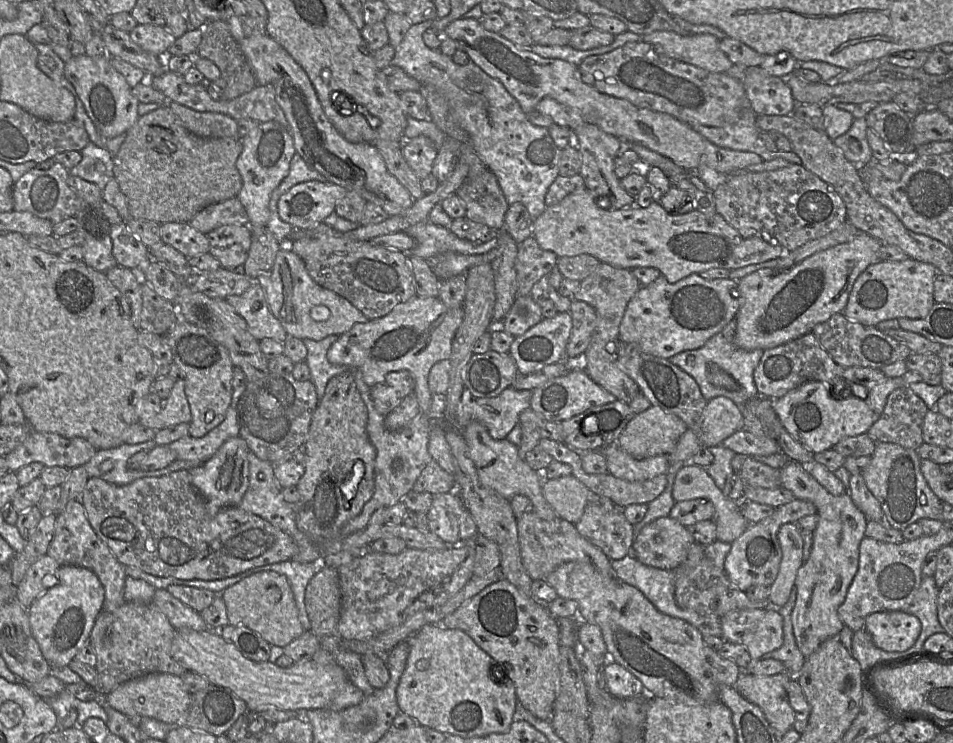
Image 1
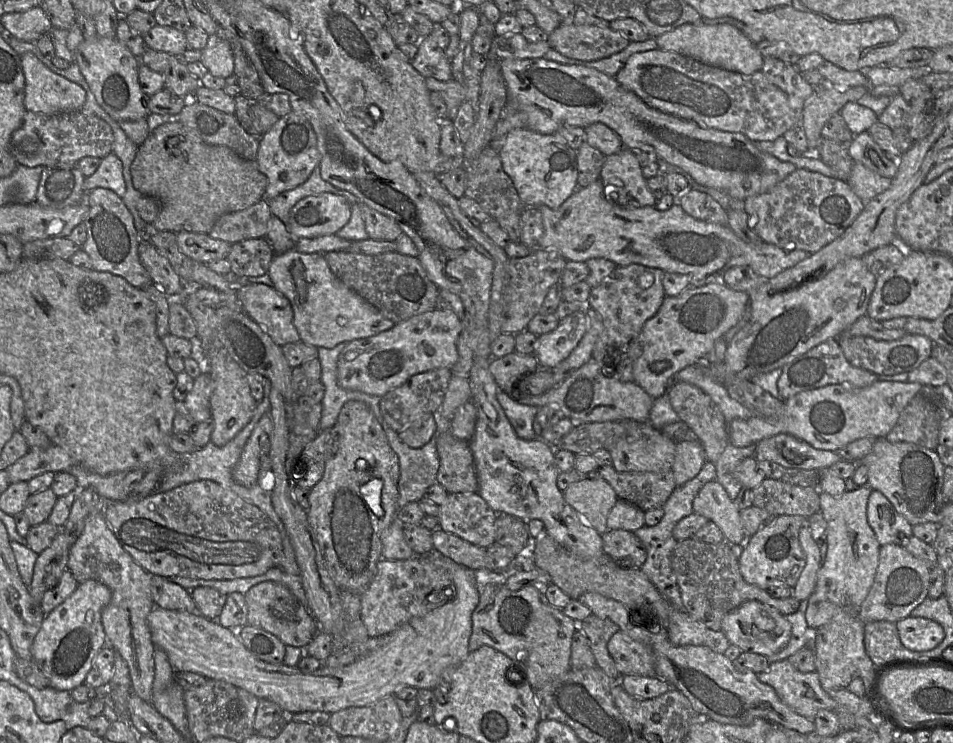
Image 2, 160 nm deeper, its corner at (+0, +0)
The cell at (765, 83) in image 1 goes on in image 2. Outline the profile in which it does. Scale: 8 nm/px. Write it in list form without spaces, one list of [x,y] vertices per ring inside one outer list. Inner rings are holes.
[[[764,57],[761,72],[771,83],[787,94],[790,107],[797,113],[798,125],[804,102],[814,93],[814,87],[804,80],[796,65],[778,58]]]

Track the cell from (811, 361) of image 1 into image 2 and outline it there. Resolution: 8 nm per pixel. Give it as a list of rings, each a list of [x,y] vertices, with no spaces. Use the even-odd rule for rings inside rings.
[[[828,339],[813,347],[803,355],[793,359],[780,368],[777,387],[782,400],[787,400],[799,392],[821,388],[831,384],[851,384],[865,388],[878,381],[878,375],[860,367],[853,366],[845,358],[837,339]]]

